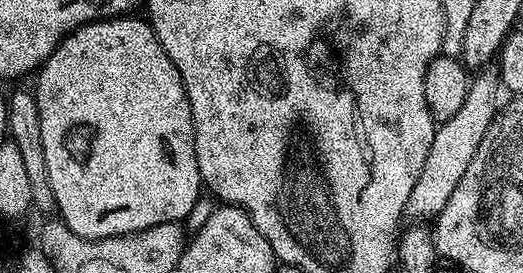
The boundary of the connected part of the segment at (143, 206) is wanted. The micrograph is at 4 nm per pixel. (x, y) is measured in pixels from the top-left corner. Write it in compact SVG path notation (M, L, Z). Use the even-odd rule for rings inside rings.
M135 18L95 20L68 32L38 69L39 81L33 87L58 219L86 240L186 221L204 187L197 166L191 107L181 74L165 54L150 23L143 18L131 19Z

